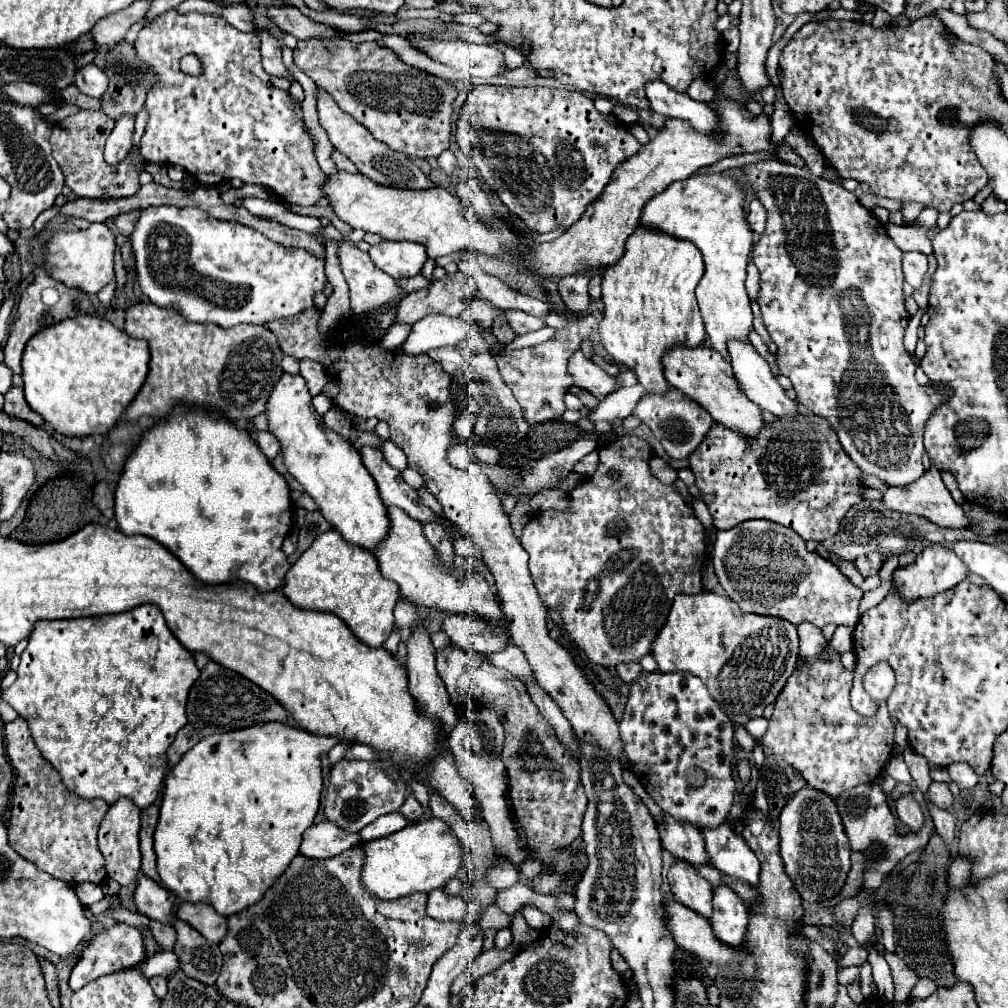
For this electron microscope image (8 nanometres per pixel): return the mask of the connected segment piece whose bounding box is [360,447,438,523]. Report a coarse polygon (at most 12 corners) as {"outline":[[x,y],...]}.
{"outline":[[360,449],[384,505],[404,509],[418,523],[438,519],[388,465],[382,451]]}

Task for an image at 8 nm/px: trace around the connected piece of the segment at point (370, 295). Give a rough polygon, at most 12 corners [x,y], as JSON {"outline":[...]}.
{"outline":[[338,243],[352,311],[374,313],[406,293],[368,253]]}

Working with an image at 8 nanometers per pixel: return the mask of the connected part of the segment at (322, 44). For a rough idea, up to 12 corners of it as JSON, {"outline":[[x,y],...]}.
{"outline":[[298,41],[294,63],[408,157],[450,143],[458,91],[388,47]]}

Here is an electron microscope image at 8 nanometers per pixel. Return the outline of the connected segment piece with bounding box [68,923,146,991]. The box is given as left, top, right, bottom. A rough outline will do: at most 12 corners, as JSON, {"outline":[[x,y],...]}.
{"outline":[[116,923],[94,935],[70,973],[70,989],[146,957],[136,927]]}

